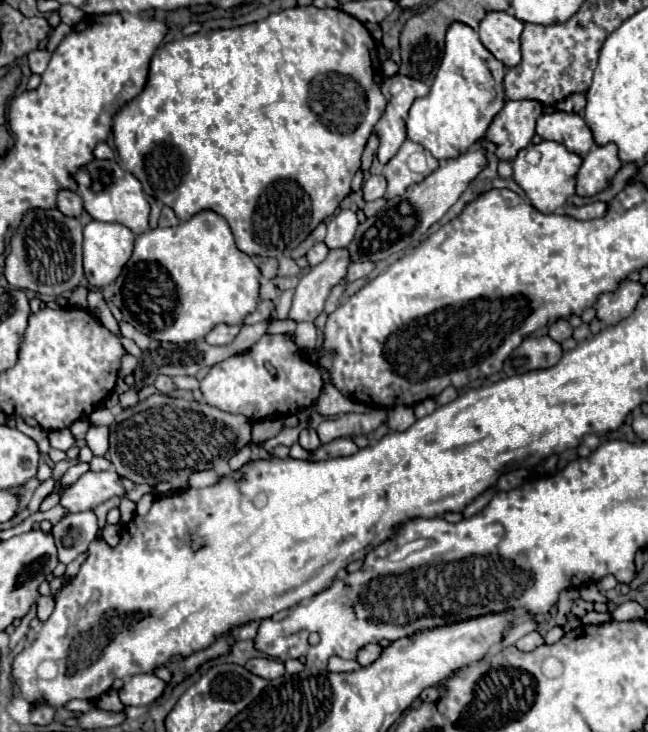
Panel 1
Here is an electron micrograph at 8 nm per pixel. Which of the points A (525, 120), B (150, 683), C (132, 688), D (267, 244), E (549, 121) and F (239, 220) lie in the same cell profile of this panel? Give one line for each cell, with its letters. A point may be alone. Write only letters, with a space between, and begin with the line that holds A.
A
B C
D F
E

